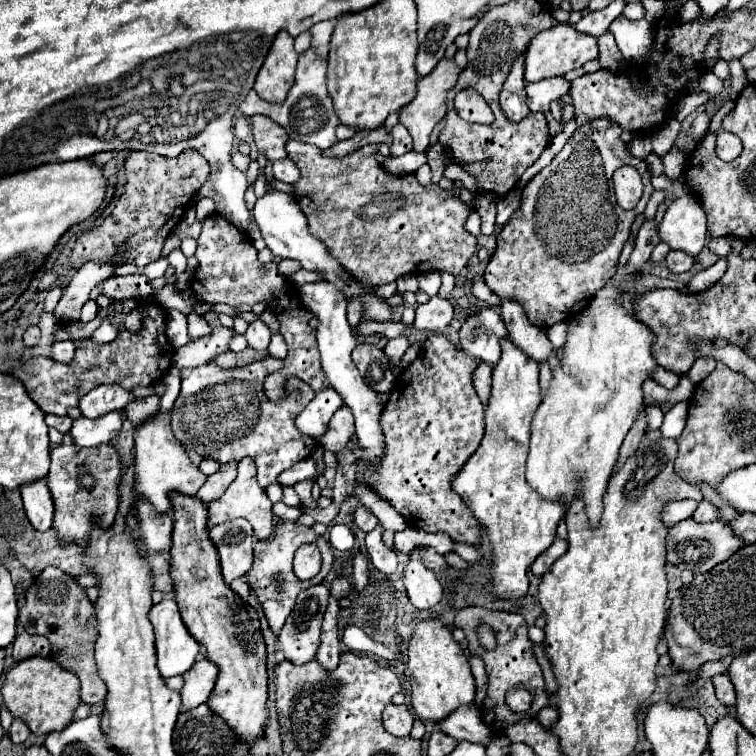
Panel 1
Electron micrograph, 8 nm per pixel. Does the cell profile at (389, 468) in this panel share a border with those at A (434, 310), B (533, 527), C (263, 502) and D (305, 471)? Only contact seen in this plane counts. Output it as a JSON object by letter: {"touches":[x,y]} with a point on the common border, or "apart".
{"A":{"touches":[438,333]},"B":{"touches":[460,470]},"C":"apart","D":"apart"}

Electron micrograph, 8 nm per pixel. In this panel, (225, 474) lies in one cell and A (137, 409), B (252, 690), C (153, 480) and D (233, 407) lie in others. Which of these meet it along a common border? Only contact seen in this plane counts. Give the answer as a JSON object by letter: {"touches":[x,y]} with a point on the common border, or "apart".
{"A":"apart","B":{"touches":[200,500]},"C":{"touches":[201,486]},"D":{"touches":[229,461]}}

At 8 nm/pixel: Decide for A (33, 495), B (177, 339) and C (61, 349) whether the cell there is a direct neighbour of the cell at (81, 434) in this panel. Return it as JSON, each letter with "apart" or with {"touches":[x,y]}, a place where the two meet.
{"A":"apart","B":"apart","C":"apart"}

